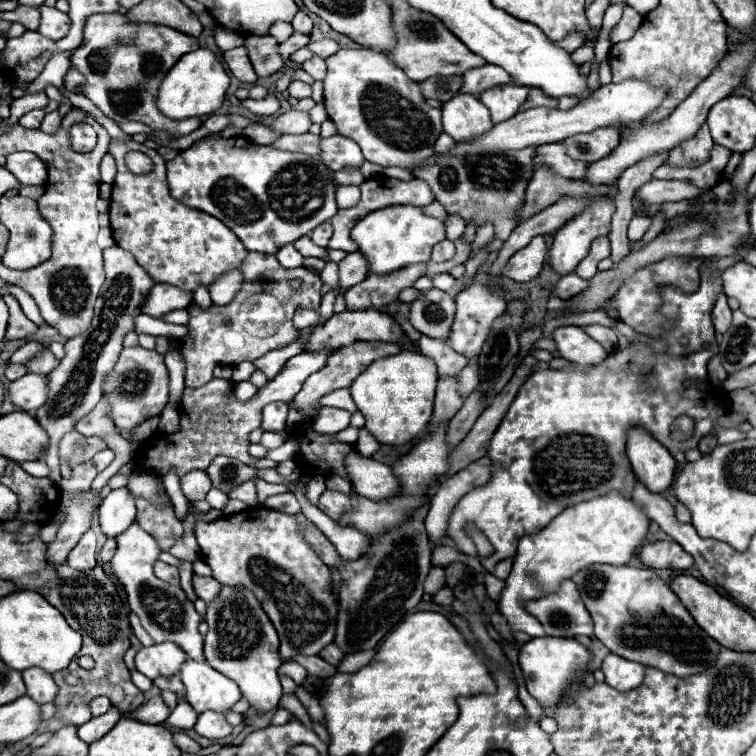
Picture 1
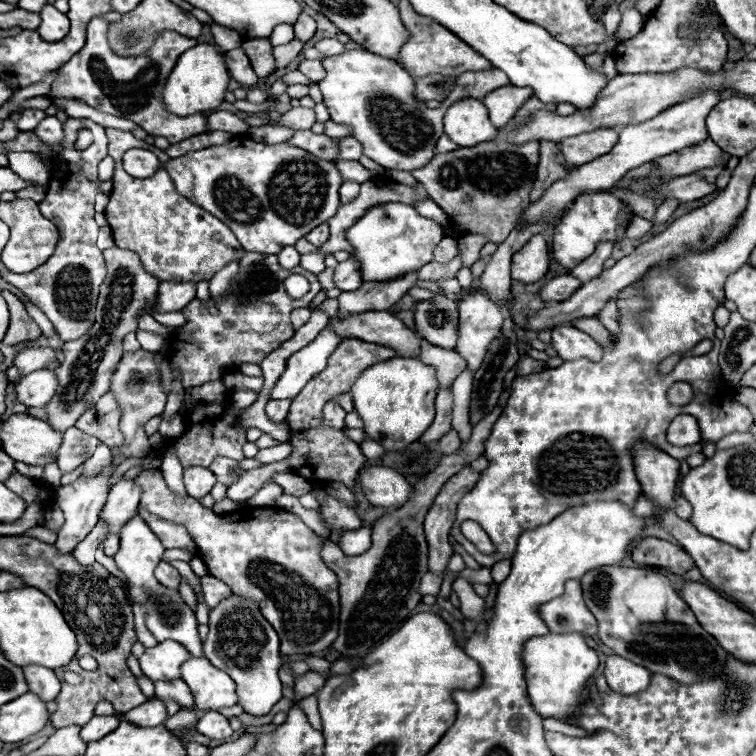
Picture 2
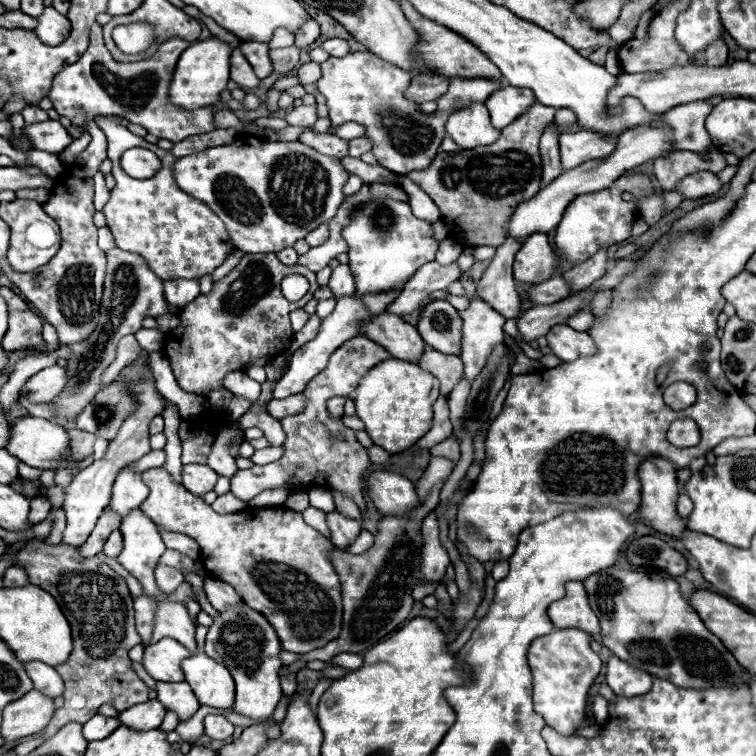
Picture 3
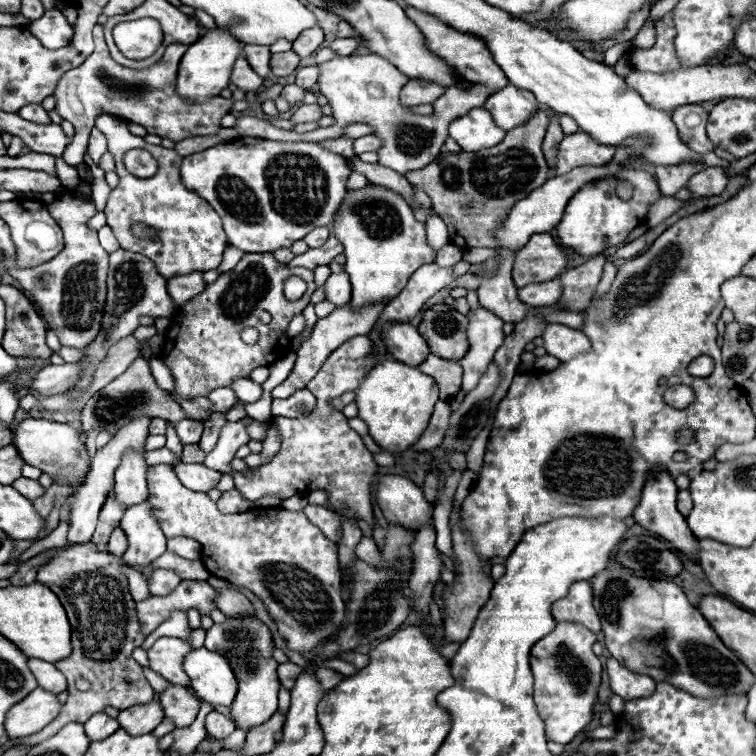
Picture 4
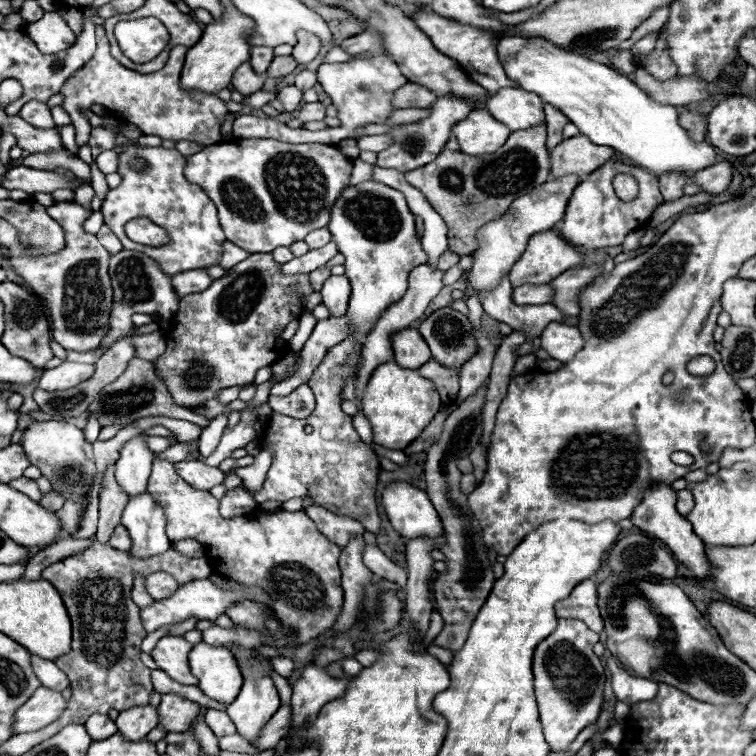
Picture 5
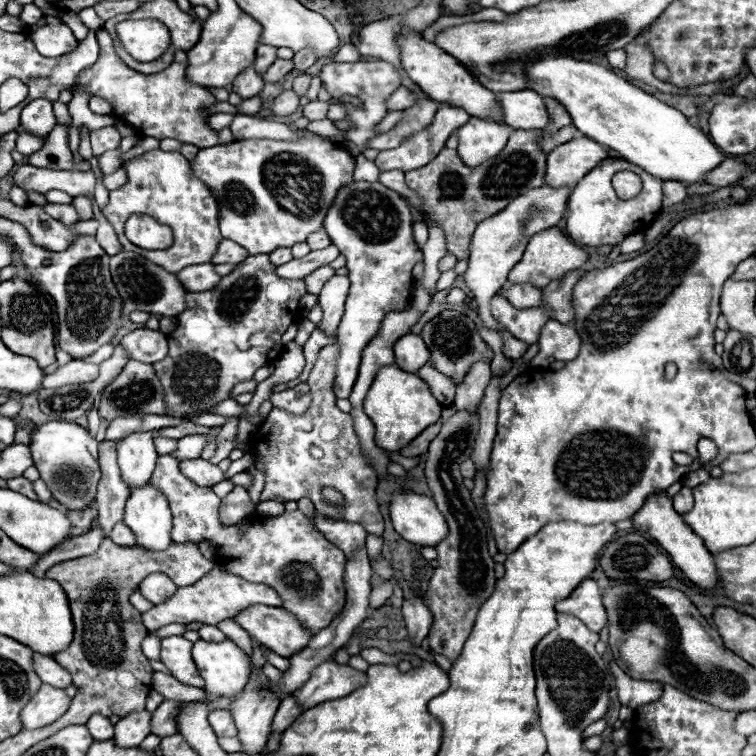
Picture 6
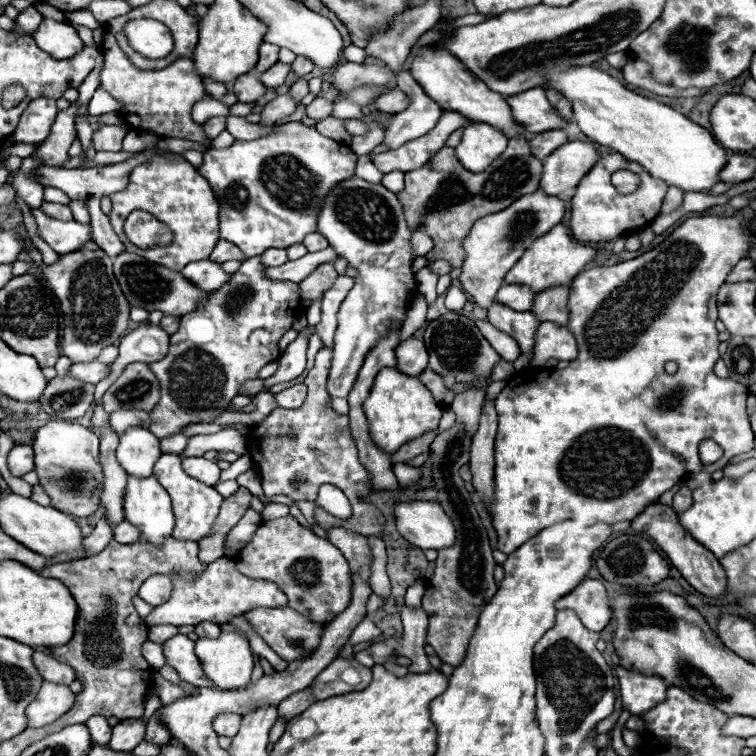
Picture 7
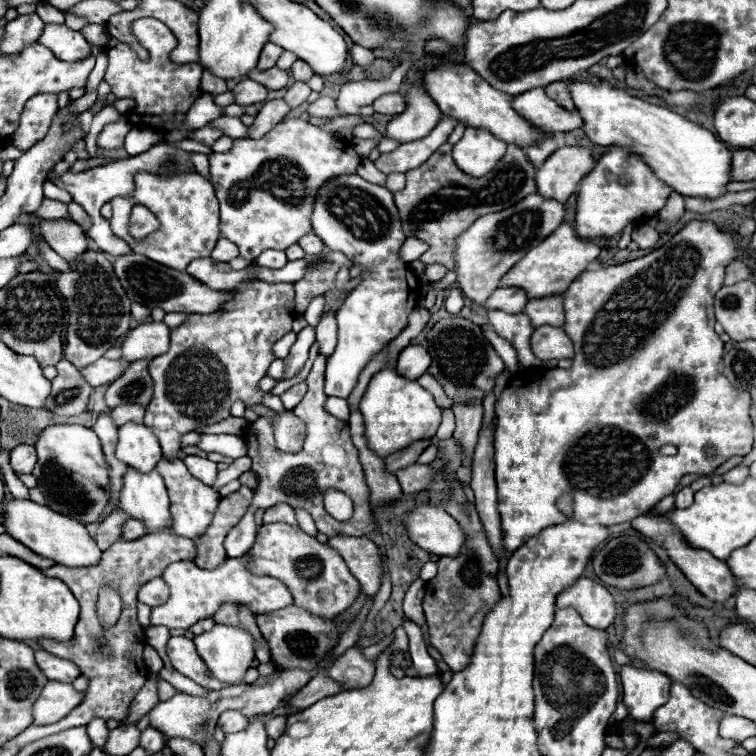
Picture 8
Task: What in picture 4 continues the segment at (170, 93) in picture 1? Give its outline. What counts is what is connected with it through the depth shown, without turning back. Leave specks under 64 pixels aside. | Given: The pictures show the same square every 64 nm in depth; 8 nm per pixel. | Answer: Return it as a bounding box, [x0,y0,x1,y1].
[176,28,242,102]

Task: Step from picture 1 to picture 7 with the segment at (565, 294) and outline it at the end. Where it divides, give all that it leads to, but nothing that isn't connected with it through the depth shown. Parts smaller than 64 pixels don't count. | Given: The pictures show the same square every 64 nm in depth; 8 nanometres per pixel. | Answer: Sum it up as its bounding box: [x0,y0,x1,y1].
[494,284,536,312]

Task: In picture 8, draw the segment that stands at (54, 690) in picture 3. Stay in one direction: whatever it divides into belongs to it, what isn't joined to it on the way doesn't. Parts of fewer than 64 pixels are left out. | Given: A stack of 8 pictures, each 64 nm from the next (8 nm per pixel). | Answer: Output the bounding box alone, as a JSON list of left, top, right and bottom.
[36,650,80,682]

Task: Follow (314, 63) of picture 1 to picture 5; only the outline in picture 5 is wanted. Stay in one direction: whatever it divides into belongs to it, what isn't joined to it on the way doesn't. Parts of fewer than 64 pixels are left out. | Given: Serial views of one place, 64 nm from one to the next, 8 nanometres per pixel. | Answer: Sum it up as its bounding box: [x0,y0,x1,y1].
[294,70,316,90]

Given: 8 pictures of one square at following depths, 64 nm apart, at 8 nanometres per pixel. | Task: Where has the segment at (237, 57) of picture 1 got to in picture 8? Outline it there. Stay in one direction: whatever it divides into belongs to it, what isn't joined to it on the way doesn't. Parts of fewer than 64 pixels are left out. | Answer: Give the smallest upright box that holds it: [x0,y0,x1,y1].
[232,78,268,106]

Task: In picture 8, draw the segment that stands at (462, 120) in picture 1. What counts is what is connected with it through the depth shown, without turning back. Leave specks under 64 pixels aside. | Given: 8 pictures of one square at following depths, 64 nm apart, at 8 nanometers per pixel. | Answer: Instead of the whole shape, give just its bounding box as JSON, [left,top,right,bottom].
[454,128,506,178]

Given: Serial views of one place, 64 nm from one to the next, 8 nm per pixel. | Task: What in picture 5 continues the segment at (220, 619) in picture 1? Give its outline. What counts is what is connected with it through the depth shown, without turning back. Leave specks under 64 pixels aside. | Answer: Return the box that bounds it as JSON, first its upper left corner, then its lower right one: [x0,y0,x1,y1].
[202,624,280,742]

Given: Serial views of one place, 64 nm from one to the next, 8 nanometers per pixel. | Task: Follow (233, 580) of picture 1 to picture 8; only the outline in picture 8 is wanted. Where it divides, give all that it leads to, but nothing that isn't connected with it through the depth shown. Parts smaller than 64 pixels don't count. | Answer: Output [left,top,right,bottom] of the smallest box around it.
[156,458,360,618]

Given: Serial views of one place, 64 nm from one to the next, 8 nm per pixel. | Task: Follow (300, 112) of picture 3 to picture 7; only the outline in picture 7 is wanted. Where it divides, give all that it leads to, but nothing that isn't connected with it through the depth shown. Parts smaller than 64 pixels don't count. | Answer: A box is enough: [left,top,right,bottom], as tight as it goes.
[306,98,332,120]

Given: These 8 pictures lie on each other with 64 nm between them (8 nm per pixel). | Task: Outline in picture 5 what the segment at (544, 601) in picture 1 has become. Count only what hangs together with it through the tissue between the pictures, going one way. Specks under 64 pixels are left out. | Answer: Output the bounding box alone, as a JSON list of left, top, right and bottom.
[554,580,604,632]

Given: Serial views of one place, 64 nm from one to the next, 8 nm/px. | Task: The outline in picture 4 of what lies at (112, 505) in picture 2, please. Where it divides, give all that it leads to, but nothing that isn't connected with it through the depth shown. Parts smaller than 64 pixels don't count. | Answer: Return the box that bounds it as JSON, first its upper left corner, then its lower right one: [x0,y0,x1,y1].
[114,452,148,508]

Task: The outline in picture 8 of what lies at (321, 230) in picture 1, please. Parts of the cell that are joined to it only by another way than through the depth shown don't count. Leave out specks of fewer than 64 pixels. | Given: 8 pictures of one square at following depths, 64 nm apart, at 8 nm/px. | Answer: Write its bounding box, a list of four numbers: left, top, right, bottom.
[298,234,326,254]

